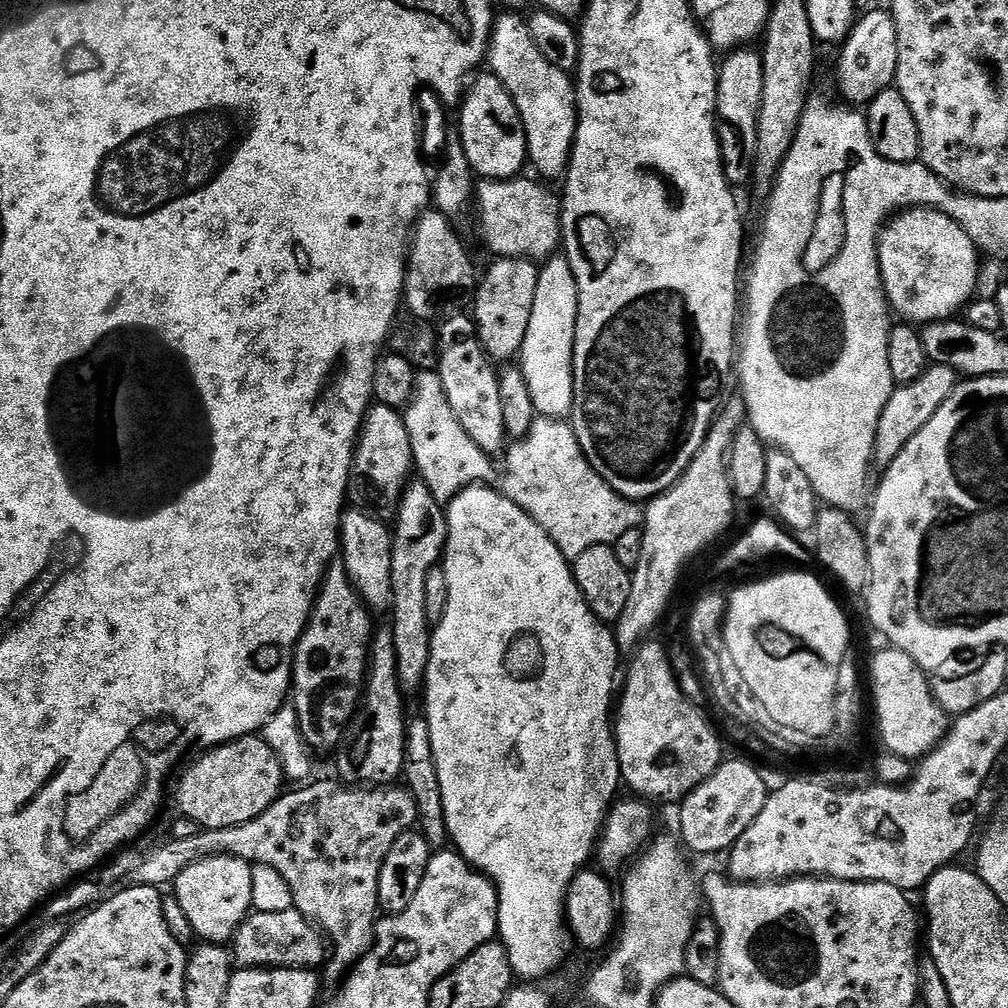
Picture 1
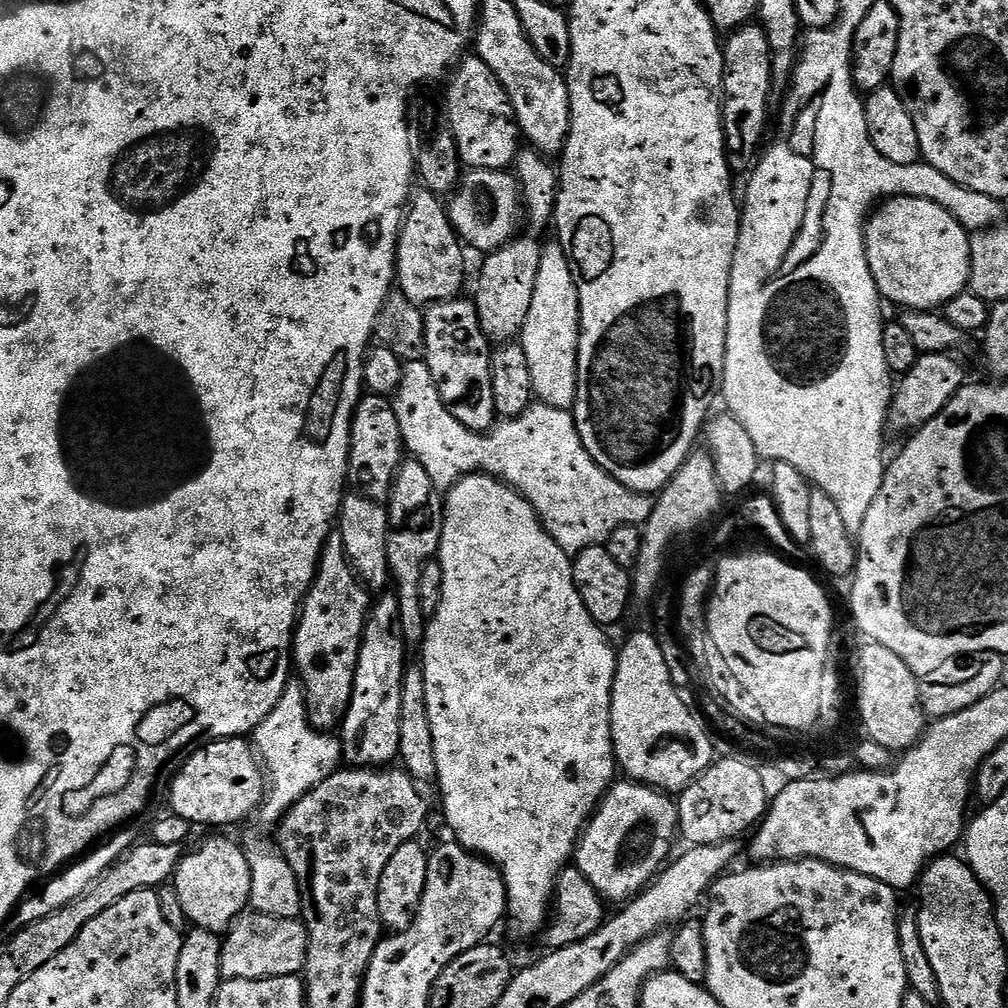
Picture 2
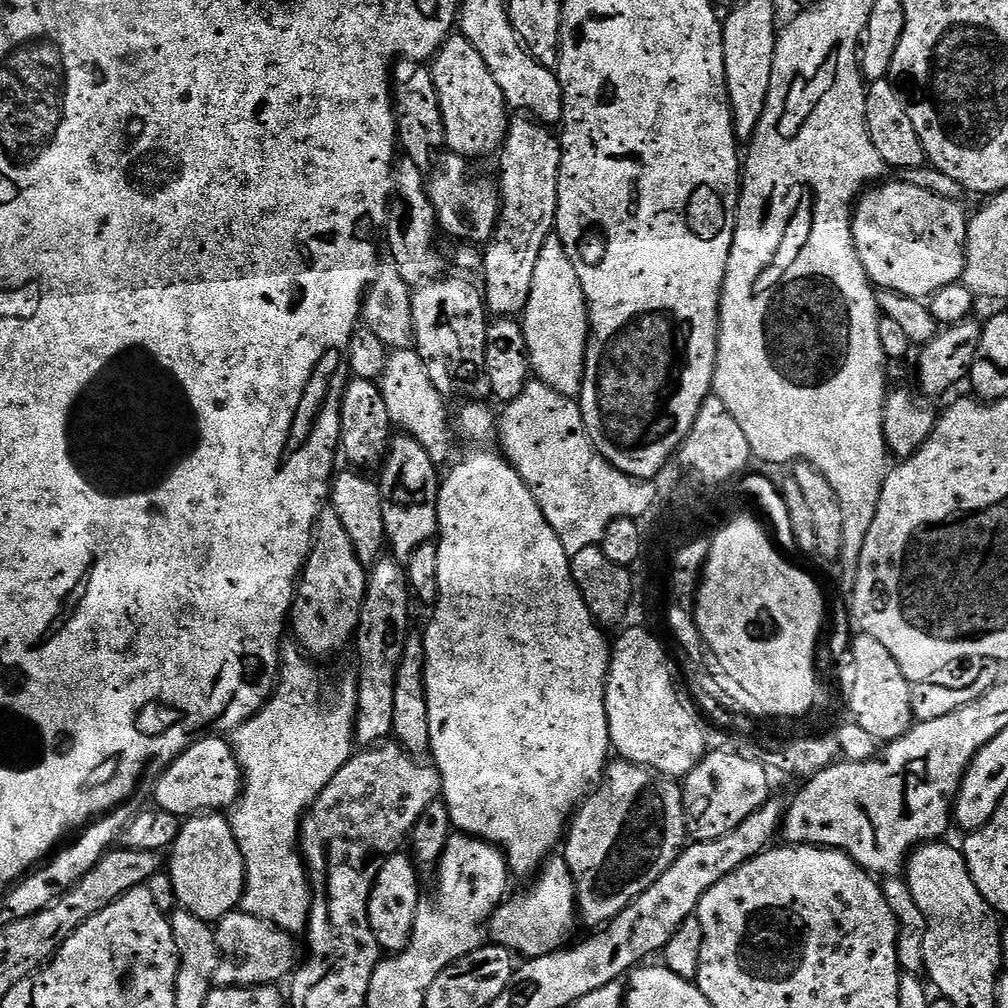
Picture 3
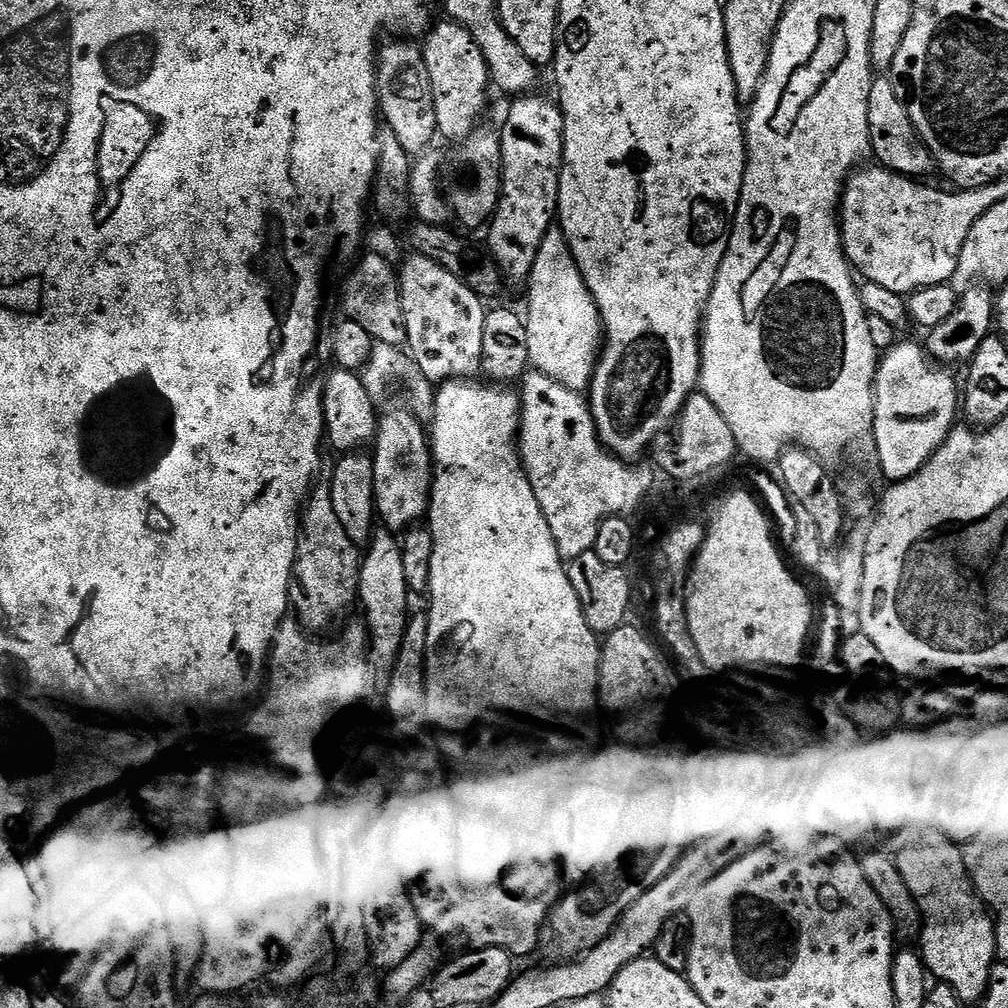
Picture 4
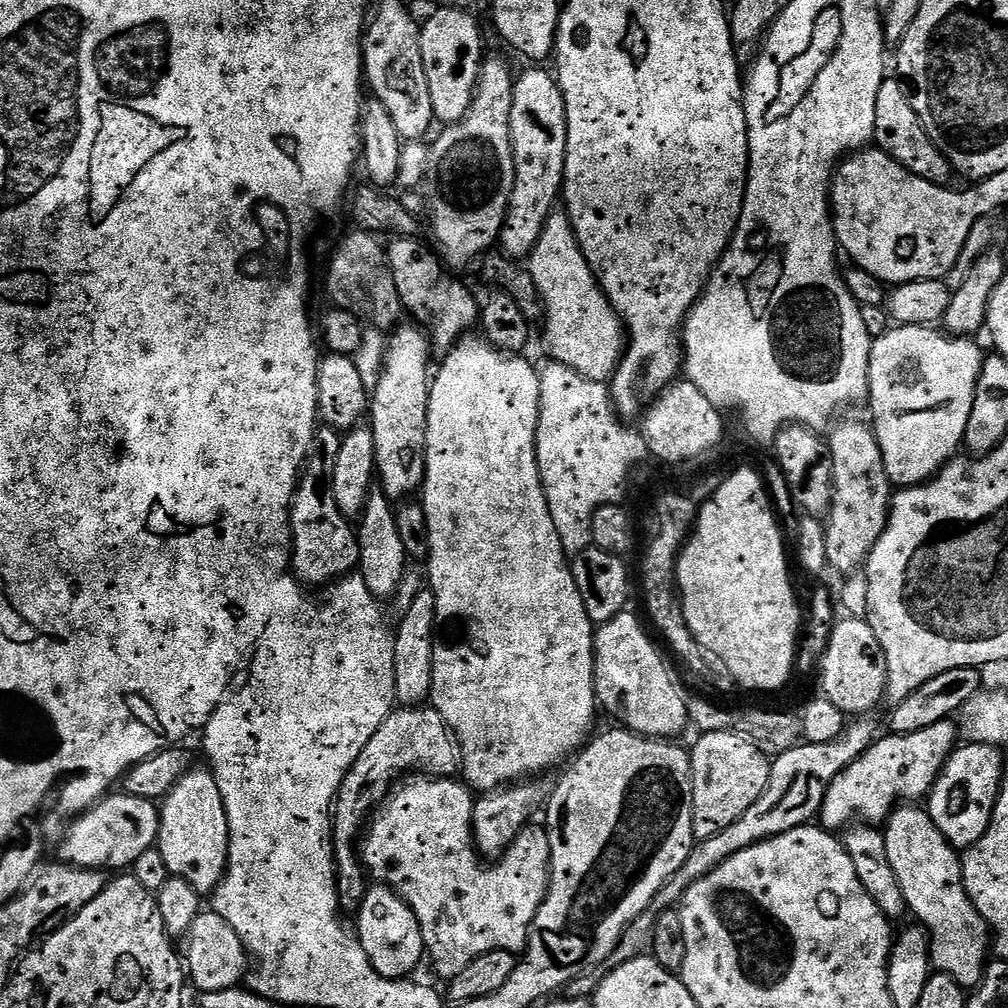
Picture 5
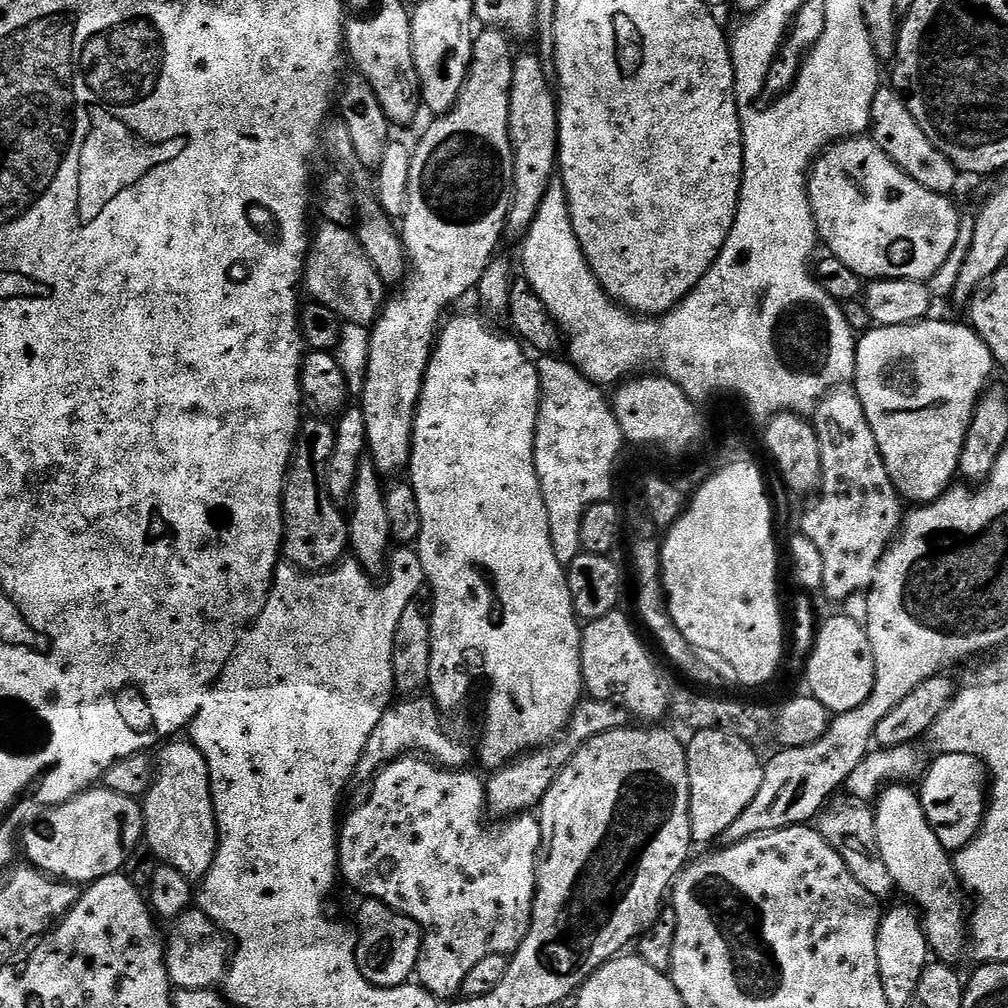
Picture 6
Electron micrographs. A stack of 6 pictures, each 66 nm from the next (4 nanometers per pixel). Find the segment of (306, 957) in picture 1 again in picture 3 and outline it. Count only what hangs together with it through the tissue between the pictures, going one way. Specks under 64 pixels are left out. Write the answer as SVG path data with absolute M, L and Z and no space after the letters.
M237 910L228 916L223 916L215 925L216 944L220 948L220 965L216 971L215 983L221 988L251 988L257 984L281 983L280 979L291 977L298 967L296 961L297 937L290 932L284 932L278 926L266 922L249 912Z

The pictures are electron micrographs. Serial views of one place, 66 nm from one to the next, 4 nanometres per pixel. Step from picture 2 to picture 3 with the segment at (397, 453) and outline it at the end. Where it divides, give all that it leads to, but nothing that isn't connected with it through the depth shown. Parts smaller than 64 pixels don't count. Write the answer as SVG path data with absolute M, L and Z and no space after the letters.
M349 379L340 400L340 447L339 451L356 470L379 469L388 456L388 448L394 439L394 425L386 408L381 385L374 380Z

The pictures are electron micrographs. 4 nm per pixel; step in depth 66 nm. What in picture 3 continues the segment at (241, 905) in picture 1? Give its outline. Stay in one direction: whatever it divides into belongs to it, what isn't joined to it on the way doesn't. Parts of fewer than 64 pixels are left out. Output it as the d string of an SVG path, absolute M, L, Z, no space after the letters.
M201 814L185 819L178 838L170 849L172 855L170 875L179 907L209 922L218 922L223 916L237 911L244 898L244 859L238 850L238 842L232 833L231 823L227 819L224 821L222 817L220 814Z

